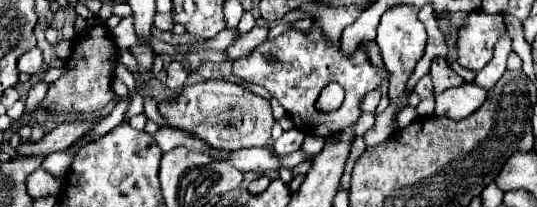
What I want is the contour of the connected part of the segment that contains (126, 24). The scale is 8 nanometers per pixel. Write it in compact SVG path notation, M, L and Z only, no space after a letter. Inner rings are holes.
M122 16L118 26L110 34L112 34L112 40L116 42L118 48L132 48L134 44L140 42L140 36L134 32L134 18L132 16Z

